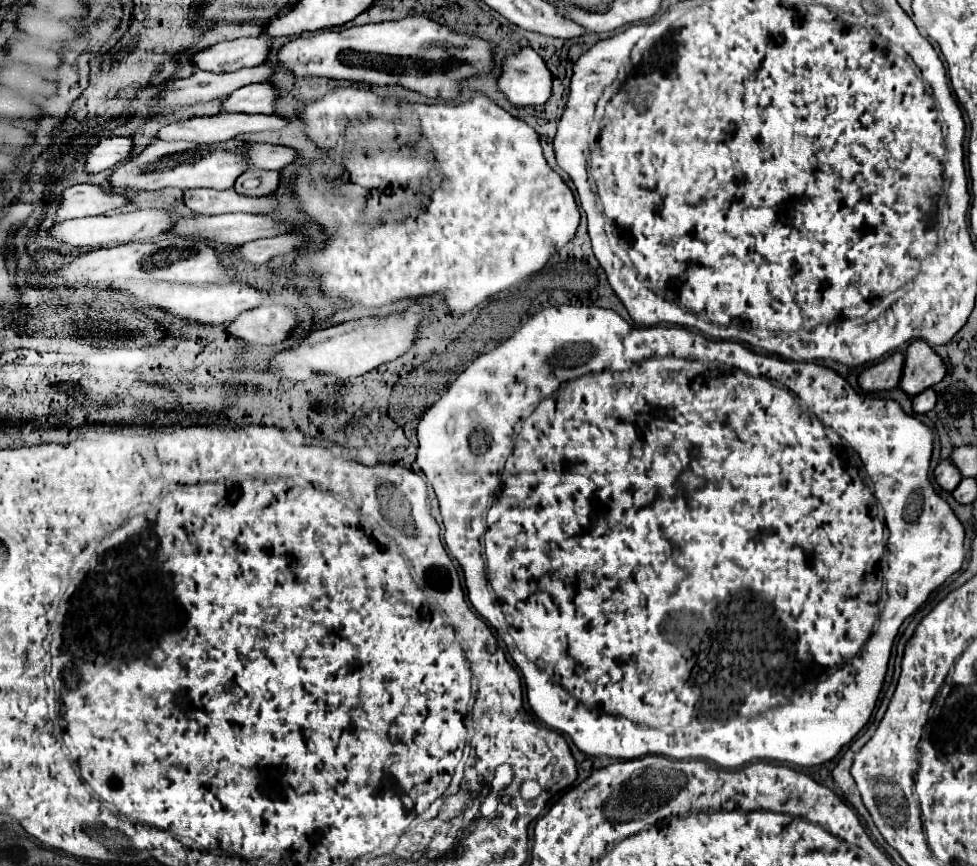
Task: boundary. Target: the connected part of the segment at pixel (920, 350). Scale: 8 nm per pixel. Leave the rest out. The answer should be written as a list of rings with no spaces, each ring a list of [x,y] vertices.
[[[922,340],[912,342],[906,350],[904,376],[900,388],[908,396],[916,396],[926,388],[936,386],[946,376],[946,362]]]

